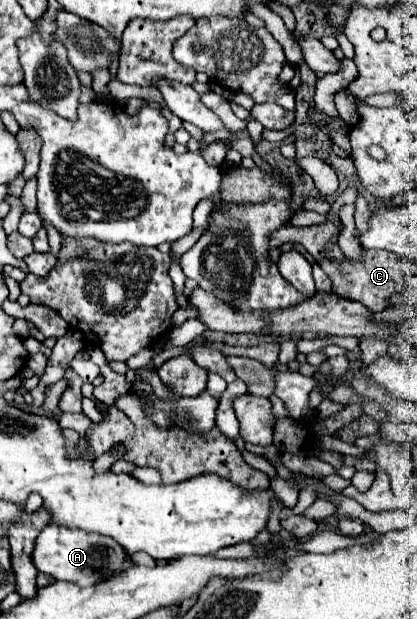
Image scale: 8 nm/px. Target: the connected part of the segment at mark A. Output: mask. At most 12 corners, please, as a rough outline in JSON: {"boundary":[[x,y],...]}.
{"boundary":[[49,523],[33,563],[87,587],[123,573],[111,537]]}

